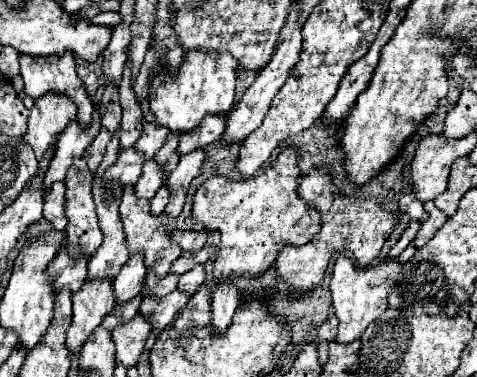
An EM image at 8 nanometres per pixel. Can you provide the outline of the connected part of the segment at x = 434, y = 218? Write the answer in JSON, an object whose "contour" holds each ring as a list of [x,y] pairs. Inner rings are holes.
{"contour":[[[426,202],[426,212],[428,212],[428,220],[422,222],[422,226],[420,226],[416,238],[412,240],[412,246],[416,246],[416,248],[424,246],[426,240],[430,240],[430,238],[442,228],[442,224],[448,220],[446,214],[442,214],[432,202]]]}

